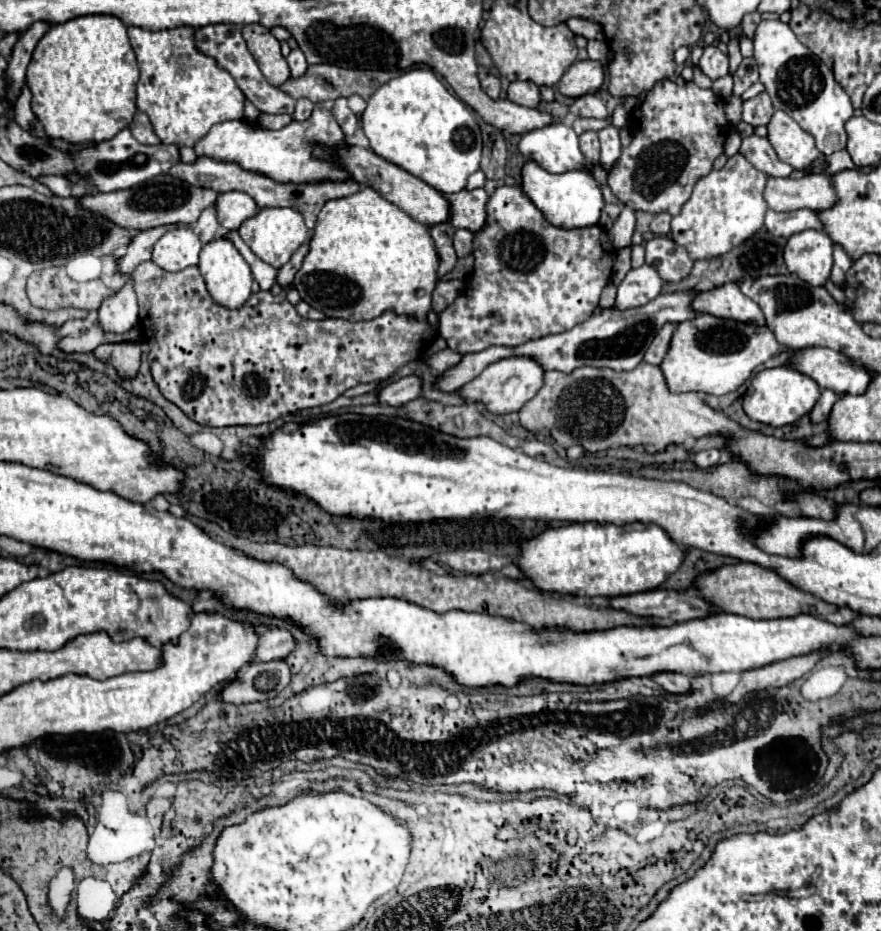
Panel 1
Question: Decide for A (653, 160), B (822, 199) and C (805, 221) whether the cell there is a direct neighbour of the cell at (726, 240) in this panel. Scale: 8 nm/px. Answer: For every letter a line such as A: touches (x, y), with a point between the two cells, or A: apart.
A: touches (692, 191)
B: touches (763, 194)
C: touches (764, 217)

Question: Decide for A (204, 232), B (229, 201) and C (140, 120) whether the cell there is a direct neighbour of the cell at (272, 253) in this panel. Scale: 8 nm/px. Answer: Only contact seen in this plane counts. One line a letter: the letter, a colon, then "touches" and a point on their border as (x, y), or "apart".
A: apart
B: touches (248, 219)
C: apart

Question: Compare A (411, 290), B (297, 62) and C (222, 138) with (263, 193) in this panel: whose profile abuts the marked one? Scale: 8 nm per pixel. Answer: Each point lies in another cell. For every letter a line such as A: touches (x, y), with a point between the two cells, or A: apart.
A: touches (328, 201)
B: apart
C: touches (268, 175)

